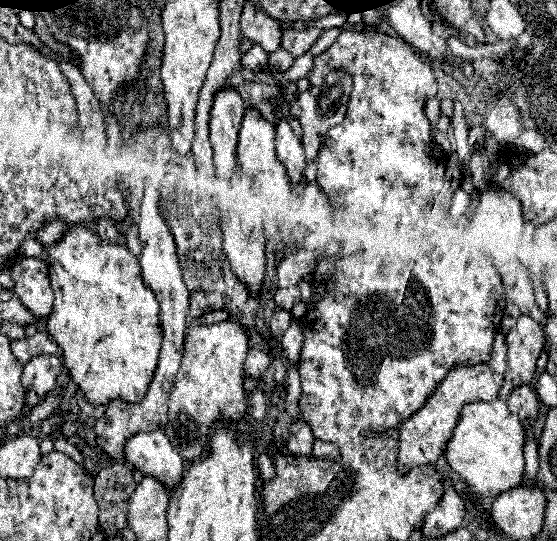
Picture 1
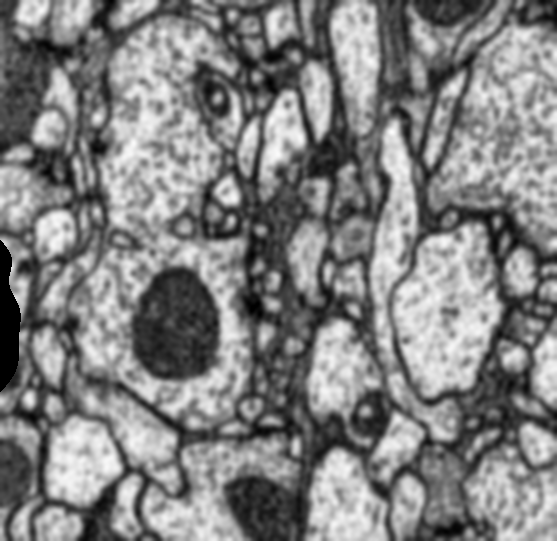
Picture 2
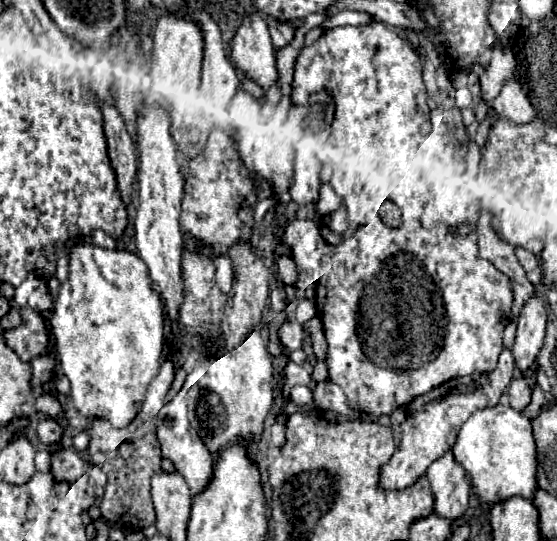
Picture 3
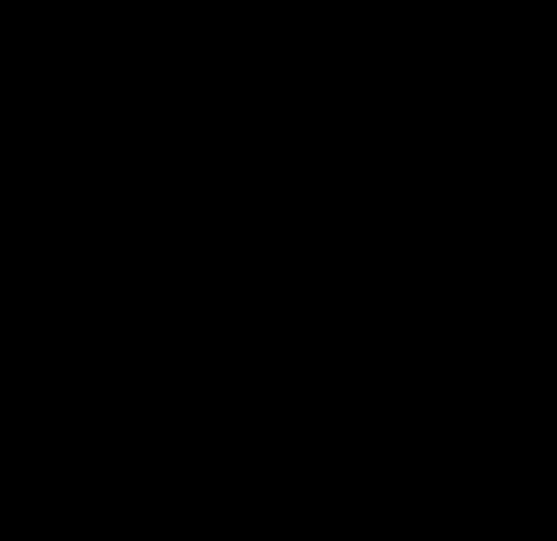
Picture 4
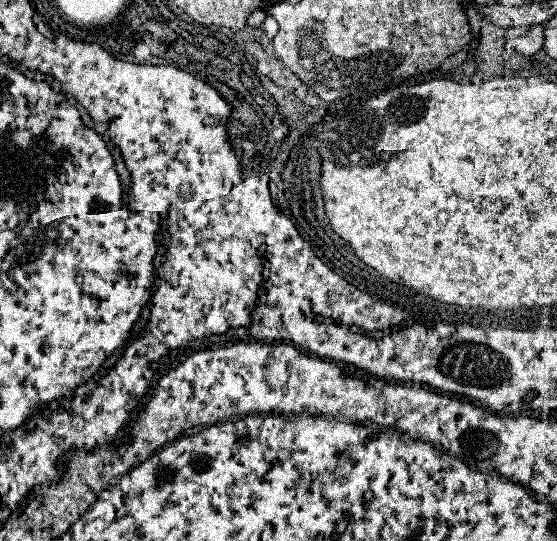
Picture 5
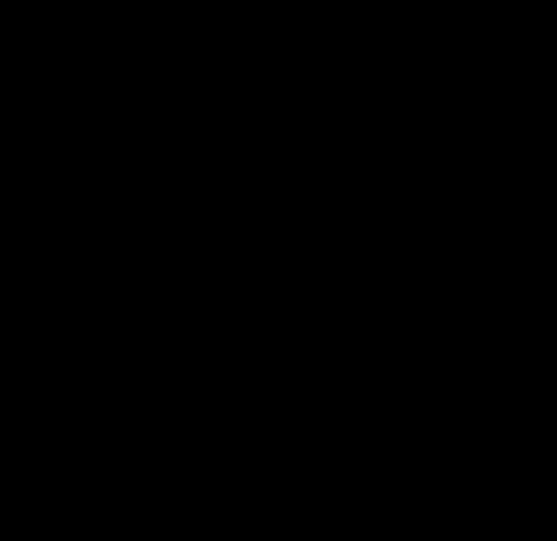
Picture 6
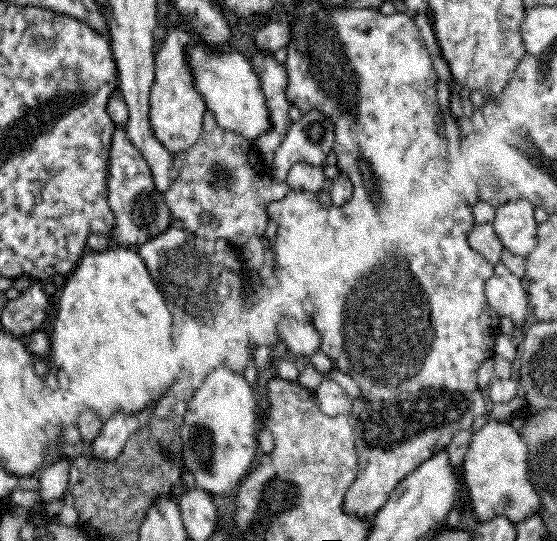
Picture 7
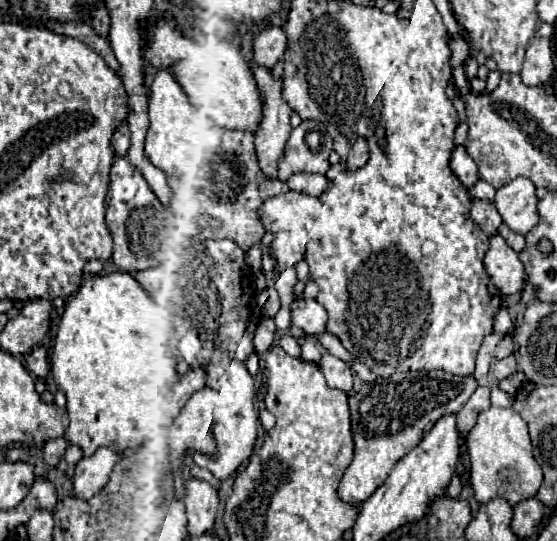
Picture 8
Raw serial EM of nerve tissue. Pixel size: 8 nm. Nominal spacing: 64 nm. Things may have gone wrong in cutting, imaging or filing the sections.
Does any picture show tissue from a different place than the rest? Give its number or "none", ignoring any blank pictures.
5

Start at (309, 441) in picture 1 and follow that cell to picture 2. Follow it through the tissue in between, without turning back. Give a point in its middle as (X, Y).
(251, 407)

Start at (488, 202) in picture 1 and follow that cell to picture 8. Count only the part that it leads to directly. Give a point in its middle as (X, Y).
(517, 203)

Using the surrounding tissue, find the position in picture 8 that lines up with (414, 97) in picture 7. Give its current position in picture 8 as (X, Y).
(429, 67)

